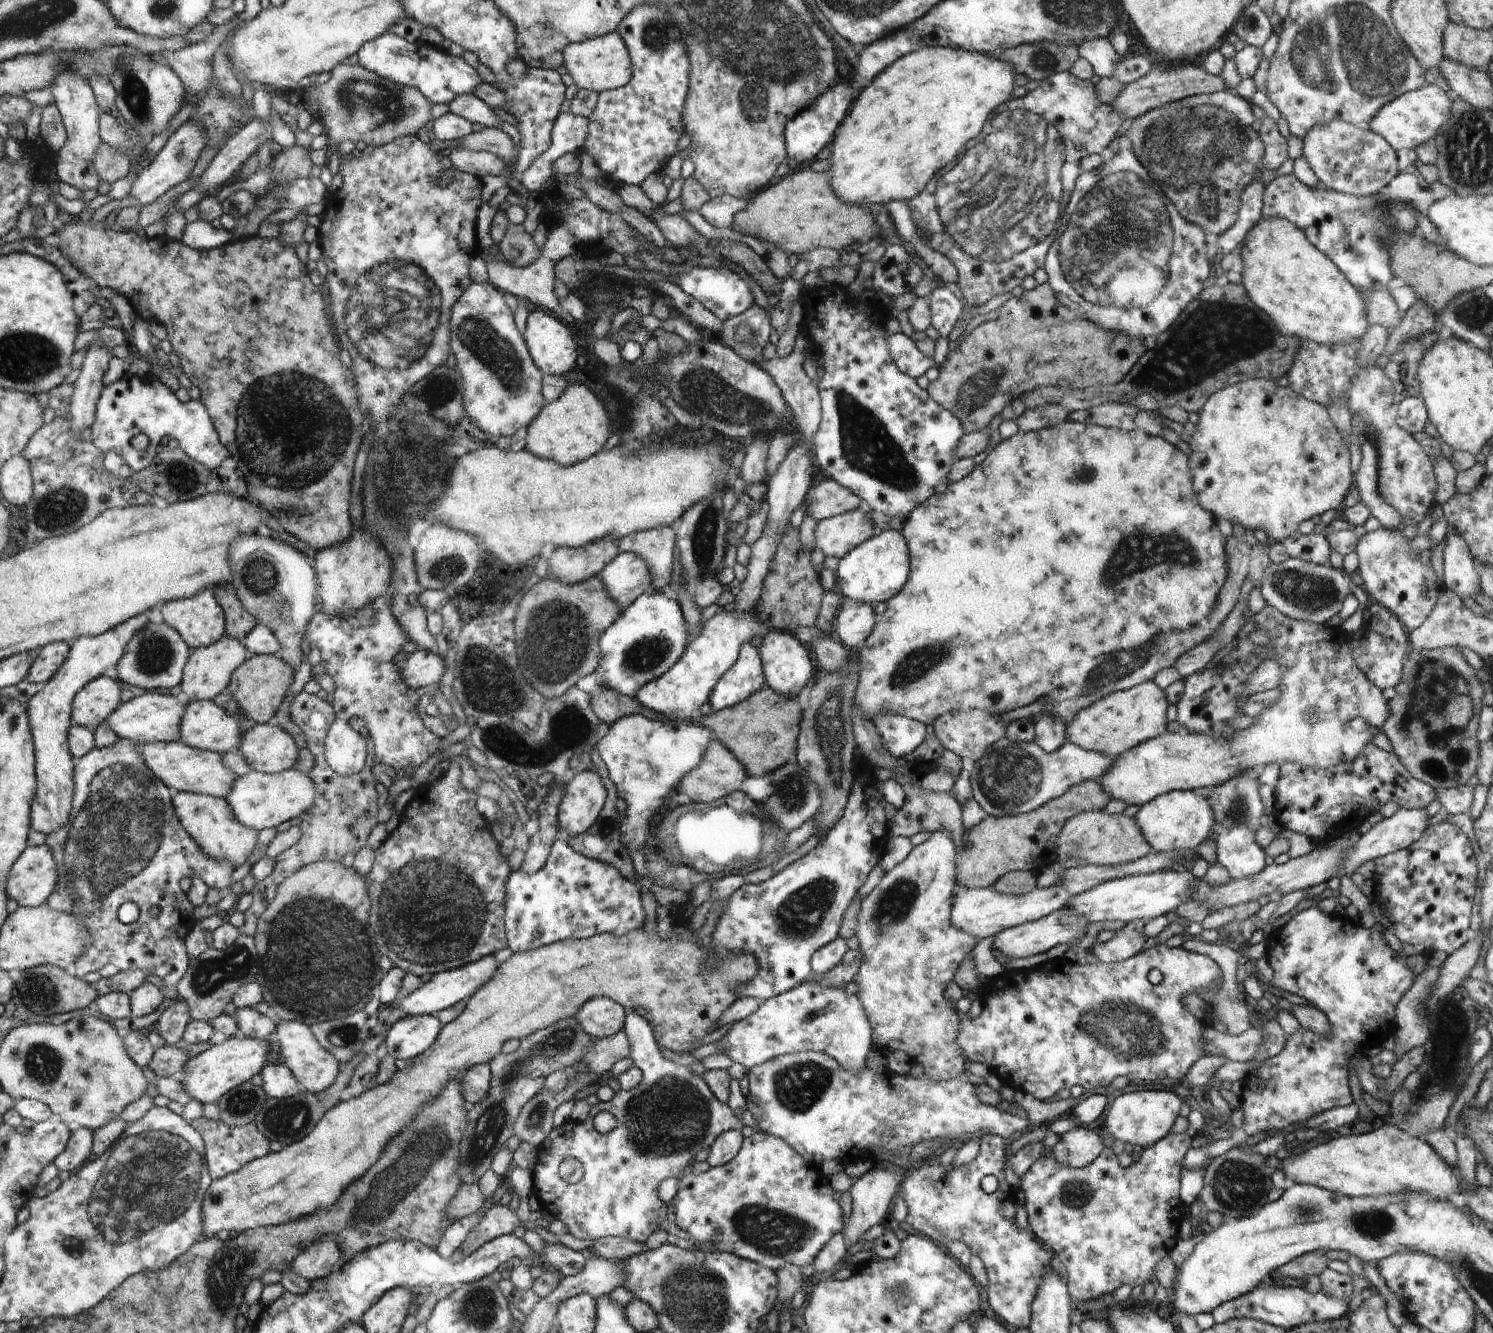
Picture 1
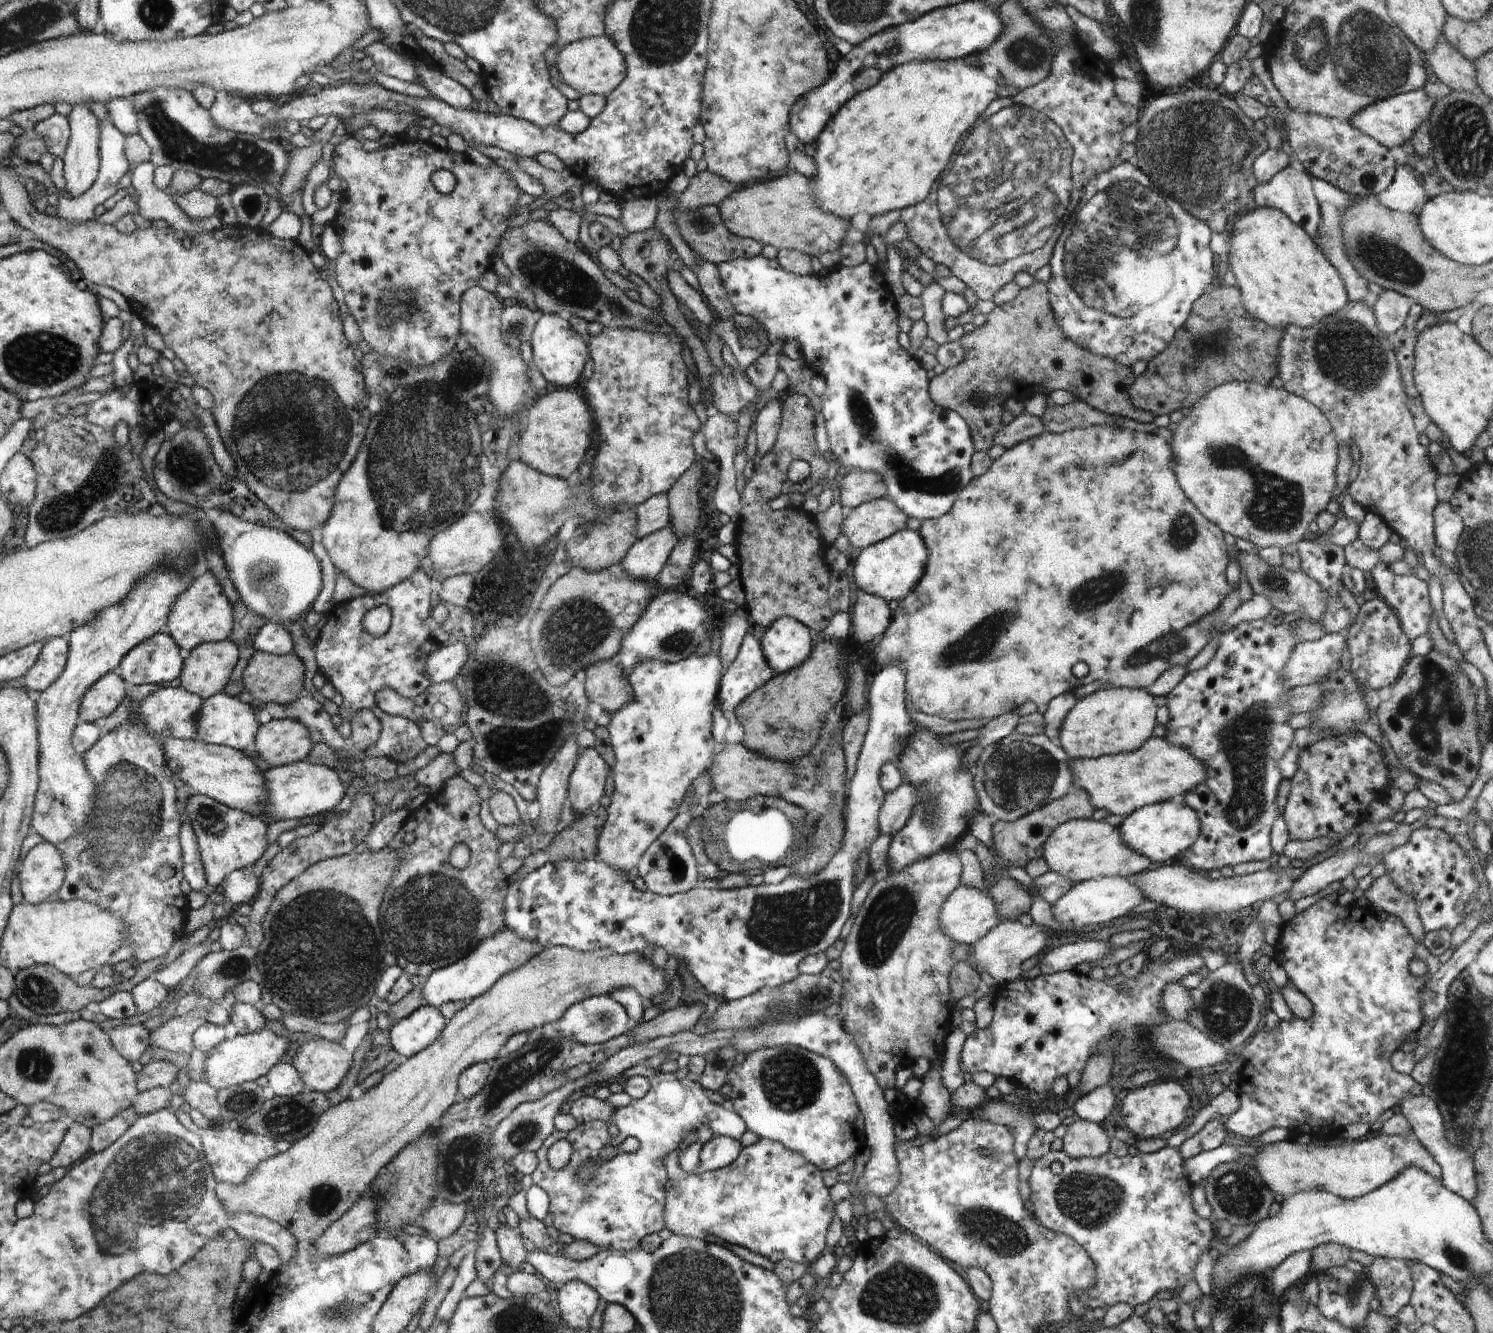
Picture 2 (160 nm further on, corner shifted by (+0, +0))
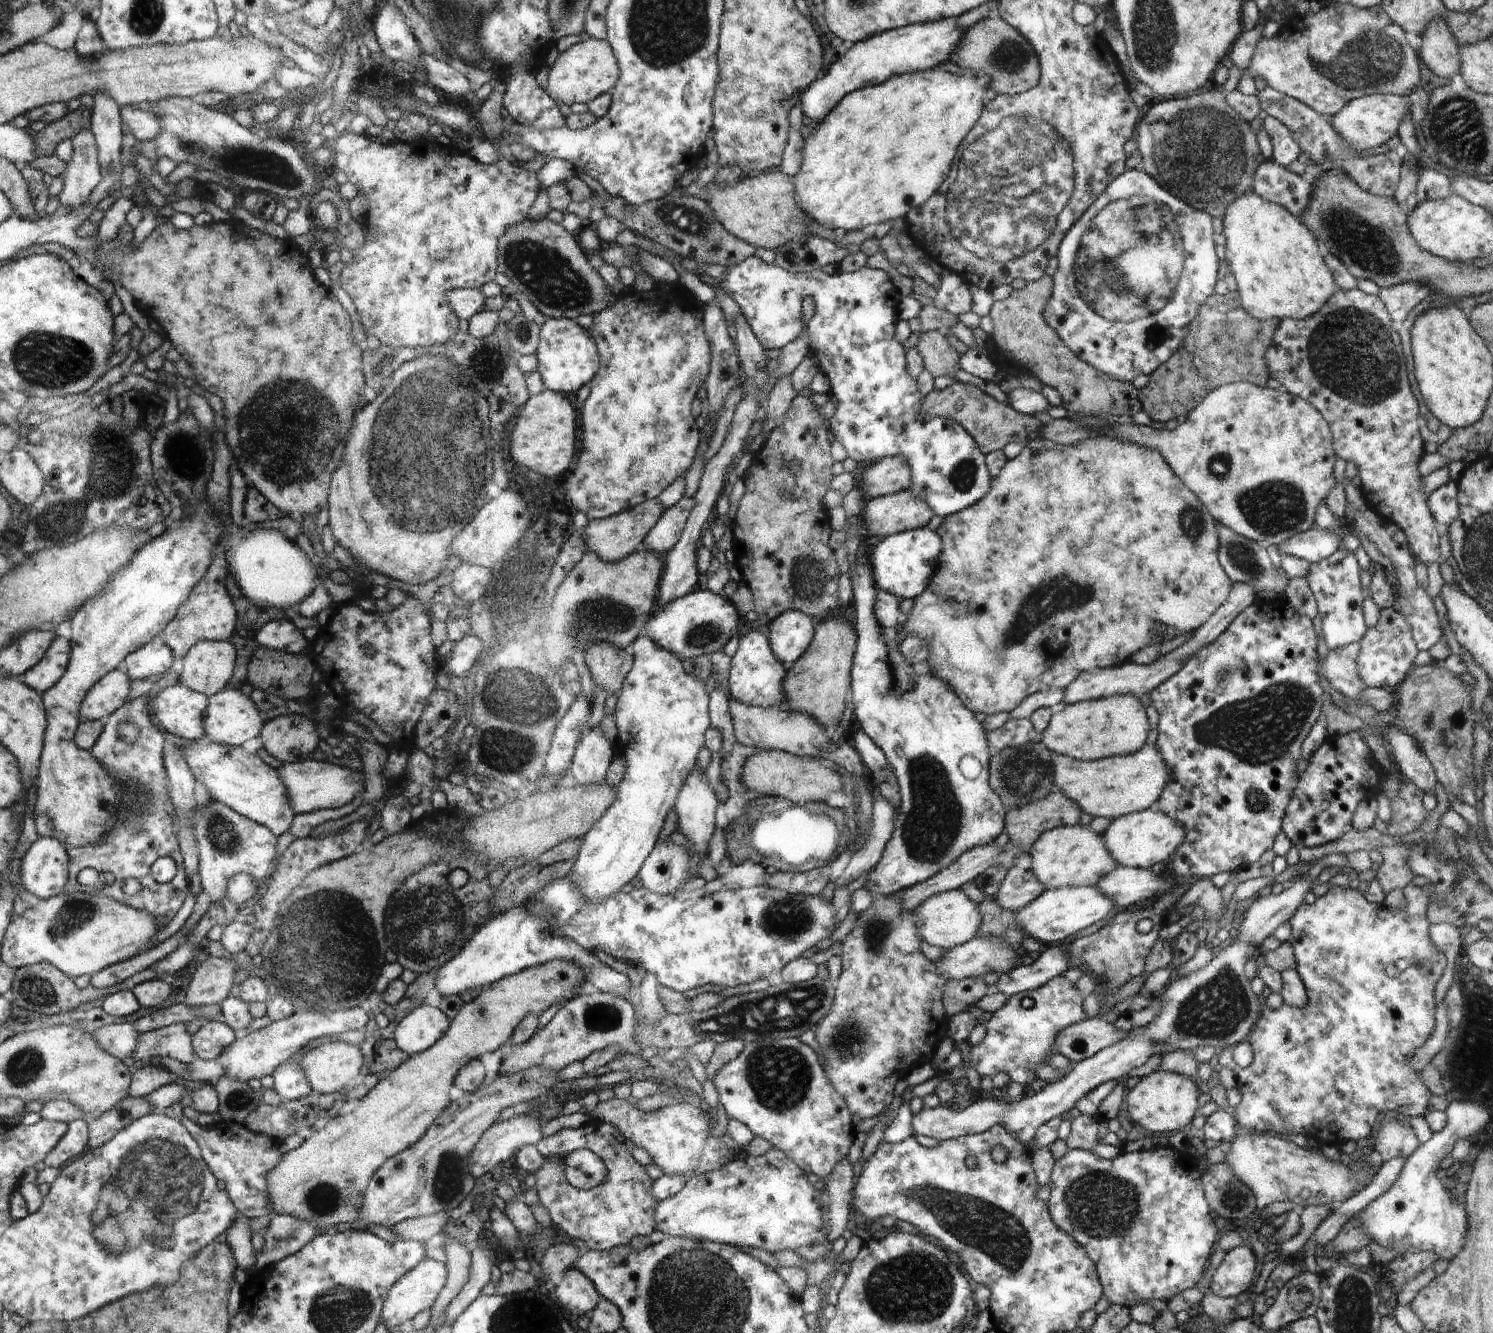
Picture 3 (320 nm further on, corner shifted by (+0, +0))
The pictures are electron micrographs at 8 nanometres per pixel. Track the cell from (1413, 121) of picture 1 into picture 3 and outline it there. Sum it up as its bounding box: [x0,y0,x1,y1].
[1330,94,1410,151]

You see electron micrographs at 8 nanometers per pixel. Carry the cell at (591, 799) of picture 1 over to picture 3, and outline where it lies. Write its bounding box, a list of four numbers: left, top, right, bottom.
[569,725,614,788]

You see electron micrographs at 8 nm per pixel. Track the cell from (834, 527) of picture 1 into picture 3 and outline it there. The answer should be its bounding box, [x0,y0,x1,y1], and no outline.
[862,490,935,537]

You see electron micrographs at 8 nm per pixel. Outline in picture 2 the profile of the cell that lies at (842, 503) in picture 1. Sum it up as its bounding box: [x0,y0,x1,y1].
[838,470,886,509]

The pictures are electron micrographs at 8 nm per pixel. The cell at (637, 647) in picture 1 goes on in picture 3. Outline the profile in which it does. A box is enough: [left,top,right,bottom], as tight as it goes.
[646,586,738,660]

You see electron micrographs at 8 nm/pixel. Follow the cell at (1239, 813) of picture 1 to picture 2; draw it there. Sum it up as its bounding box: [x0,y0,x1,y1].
[1166,619,1298,873]

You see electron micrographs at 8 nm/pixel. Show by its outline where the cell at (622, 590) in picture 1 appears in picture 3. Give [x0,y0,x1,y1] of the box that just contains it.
[641,497,694,555]

